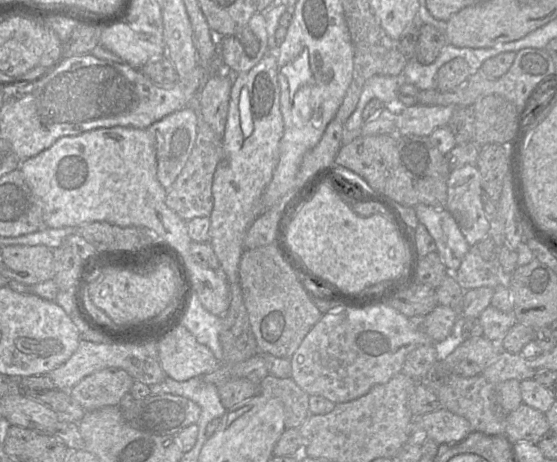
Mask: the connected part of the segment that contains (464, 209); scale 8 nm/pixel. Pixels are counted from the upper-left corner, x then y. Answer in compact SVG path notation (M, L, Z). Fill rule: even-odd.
M468 164L450 171L446 209L453 215L471 247L490 235L492 221L482 202L482 176L476 164Z

